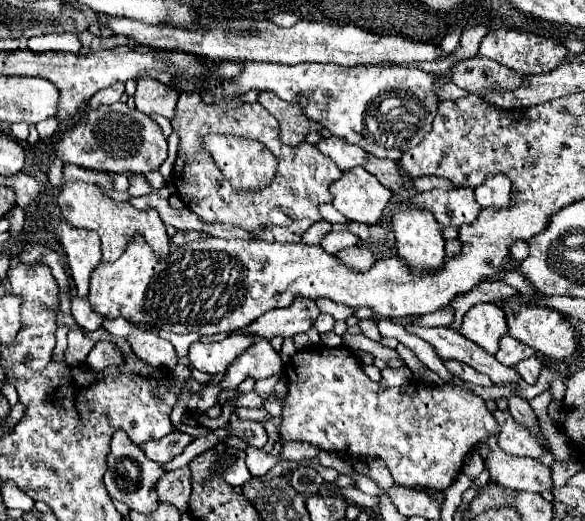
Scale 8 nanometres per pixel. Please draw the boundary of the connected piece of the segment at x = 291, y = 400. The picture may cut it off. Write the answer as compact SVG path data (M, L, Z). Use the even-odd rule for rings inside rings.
M316 346L312 350L296 352L284 366L284 376L288 380L288 396L282 404L282 423L278 430L282 444L288 440L308 440L326 452L378 456L386 462L394 482L402 486L446 490L458 476L464 458L474 450L478 438L486 440L490 434L498 434L498 422L488 412L484 400L470 390L452 384L430 388L418 380L398 388L382 388L364 374L360 360L346 346Z

